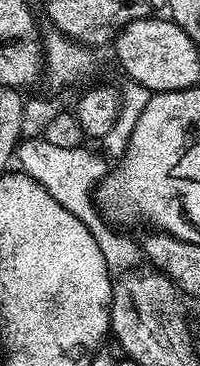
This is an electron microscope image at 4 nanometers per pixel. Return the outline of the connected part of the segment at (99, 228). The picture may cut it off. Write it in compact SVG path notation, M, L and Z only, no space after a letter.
M45 138L23 139L16 149L16 164L27 176L44 186L44 190L48 190L48 194L52 194L52 198L56 198L56 202L64 206L64 210L76 214L76 218L80 218L80 222L88 226L88 230L96 238L96 246L100 246L100 254L104 254L104 262L111 274L121 274L143 263L142 250L136 240L117 232L112 225L105 224L98 213L98 204L94 201L94 187L101 180L103 183L108 176L108 160L101 151L93 152L90 146L64 150L60 146L52 146L52 142Z

